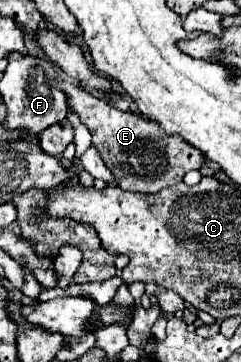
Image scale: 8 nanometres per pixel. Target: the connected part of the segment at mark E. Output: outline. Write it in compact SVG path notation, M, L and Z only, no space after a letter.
M62 76L58 84L68 94L70 110L78 112L80 120L88 126L92 144L100 152L102 160L106 162L108 170L122 190L156 194L160 192L160 188L182 182L182 176L188 170L196 170L204 164L204 154L200 150L192 148L192 144L186 144L184 138L176 134L166 134L160 124L132 112L116 110L104 98L94 98L90 92L68 82L66 76Z

